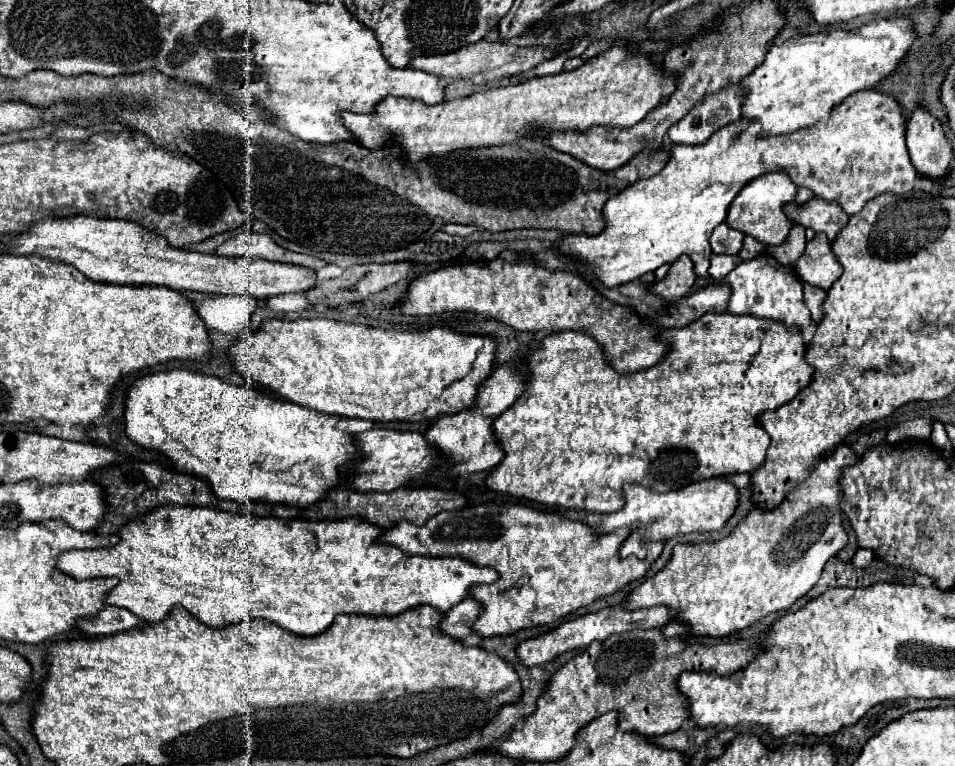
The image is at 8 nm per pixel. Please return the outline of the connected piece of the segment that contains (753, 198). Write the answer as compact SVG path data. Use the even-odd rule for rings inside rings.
M787 172L759 176L757 180L753 180L753 184L747 184L737 194L737 200L729 208L727 220L729 224L733 224L733 228L741 228L741 232L753 236L755 240L769 246L779 246L789 238L789 230L793 226L783 208L795 202L795 196L797 196L797 186L791 182Z

